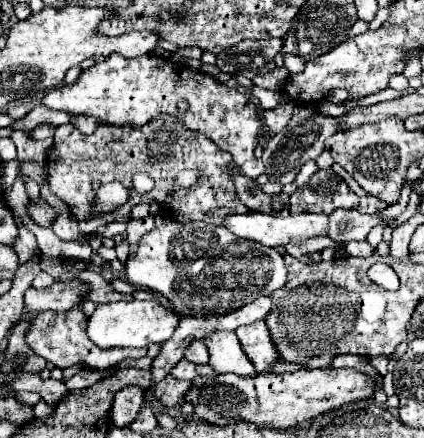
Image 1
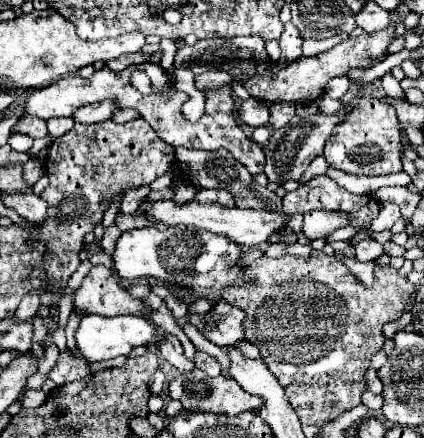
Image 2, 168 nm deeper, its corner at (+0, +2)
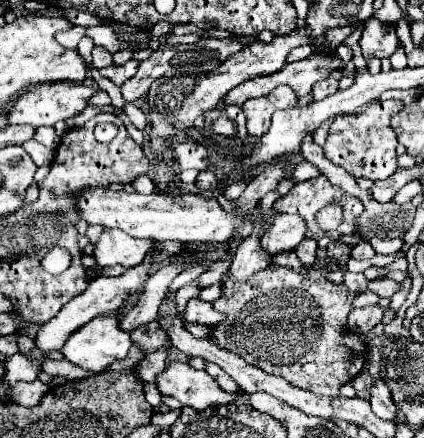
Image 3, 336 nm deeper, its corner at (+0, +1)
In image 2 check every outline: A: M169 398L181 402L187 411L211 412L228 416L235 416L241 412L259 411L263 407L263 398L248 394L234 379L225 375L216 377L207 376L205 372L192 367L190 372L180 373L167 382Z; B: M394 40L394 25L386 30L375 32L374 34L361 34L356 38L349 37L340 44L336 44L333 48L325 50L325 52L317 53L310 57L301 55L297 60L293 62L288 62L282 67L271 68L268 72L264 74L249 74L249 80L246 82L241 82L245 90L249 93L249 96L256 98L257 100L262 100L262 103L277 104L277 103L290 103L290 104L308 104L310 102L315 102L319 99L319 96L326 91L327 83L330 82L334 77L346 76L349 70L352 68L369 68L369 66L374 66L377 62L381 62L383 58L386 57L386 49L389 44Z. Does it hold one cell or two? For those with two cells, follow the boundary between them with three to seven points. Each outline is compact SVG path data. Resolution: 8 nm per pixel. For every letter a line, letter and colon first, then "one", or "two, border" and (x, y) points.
A: one
B: one

